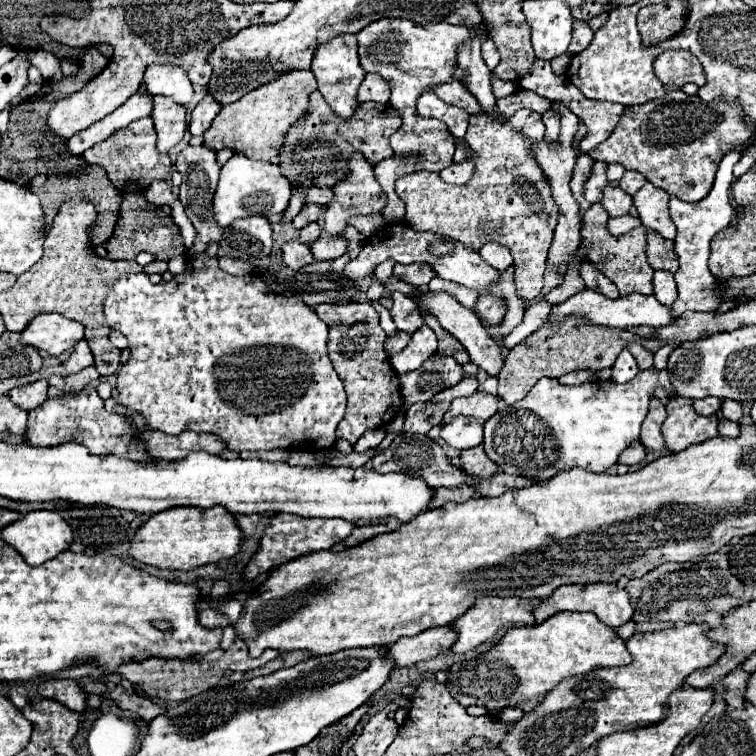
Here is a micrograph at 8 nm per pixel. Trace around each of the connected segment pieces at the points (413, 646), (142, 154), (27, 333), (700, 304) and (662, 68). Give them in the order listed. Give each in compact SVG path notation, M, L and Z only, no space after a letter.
M452 625L432 627L424 633L418 633L416 637L402 637L394 645L390 645L388 657L396 661L396 667L410 667L418 661L446 653L456 643L456 637L458 633L452 629Z
M144 117L140 121L134 121L132 125L128 125L124 129L118 129L106 141L102 141L102 143L94 145L92 149L84 151L82 157L90 163L104 167L108 171L112 185L116 185L116 189L120 193L128 193L128 191L140 193L156 179L166 181L168 175L170 175L170 169L172 169L170 155L158 153L158 149L156 149L156 131L154 131L154 123L152 123L150 117Z
M42 313L36 315L20 335L22 345L32 345L48 355L60 355L84 339L84 327L58 313Z
M732 151L722 157L714 187L708 193L708 197L700 199L698 203L684 203L674 197L670 199L670 217L678 227L678 235L674 239L674 249L676 249L678 263L680 263L680 269L674 275L676 285L678 285L678 299L670 307L670 311L676 313L676 317L680 317L684 311L716 311L724 301L724 295L714 295L714 291L718 289L718 279L708 269L708 253L710 253L712 237L718 231L732 225L734 209L730 205L728 185L732 185L732 181L734 181L732 167L740 157L742 157L740 151Z
M666 51L654 63L658 79L668 87L682 87L686 83L696 83L702 87L706 83L704 69L700 61L688 51Z

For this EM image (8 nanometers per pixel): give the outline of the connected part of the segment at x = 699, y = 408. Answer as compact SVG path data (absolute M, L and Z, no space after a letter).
M704 397L704 399L692 399L692 407L700 415L714 415L722 405L722 399L716 397Z

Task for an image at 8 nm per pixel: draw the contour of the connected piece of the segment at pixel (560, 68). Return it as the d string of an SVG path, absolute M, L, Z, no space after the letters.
M564 53L564 55L560 55L560 57L556 57L556 59L552 59L550 63L552 63L552 71L556 73L556 75L564 75L566 73L566 69L568 69L568 65L570 65L570 53Z

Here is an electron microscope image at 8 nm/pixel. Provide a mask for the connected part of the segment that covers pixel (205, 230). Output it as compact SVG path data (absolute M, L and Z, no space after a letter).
M204 145L200 147L186 147L176 161L176 171L182 175L182 185L180 185L180 203L186 209L186 215L190 217L190 221L194 223L196 231L198 231L198 241L194 245L196 251L204 251L208 247L210 241L218 241L222 237L222 229L216 225L214 213L212 213L212 197L216 193L216 185L218 185L218 175L220 175L220 167L216 165L216 153L206 149Z

